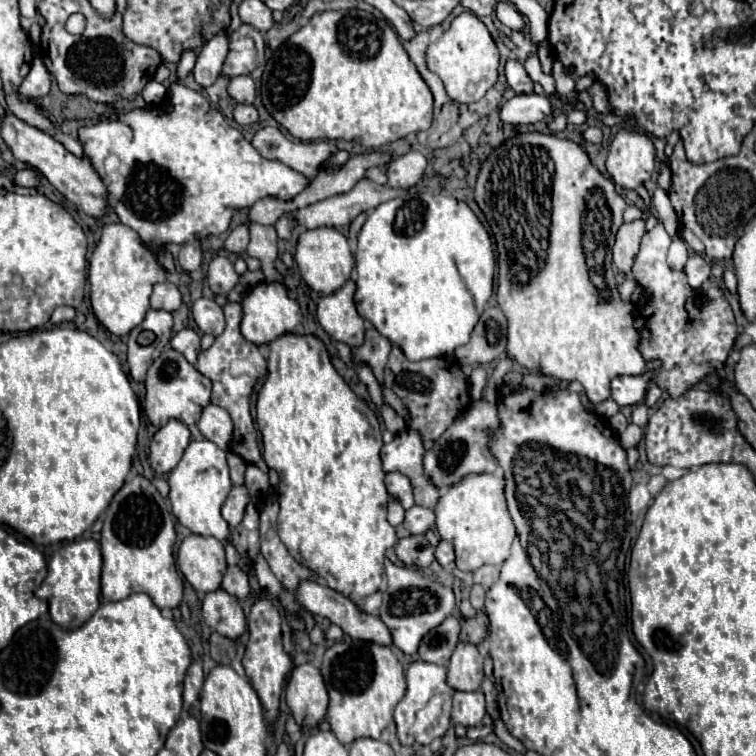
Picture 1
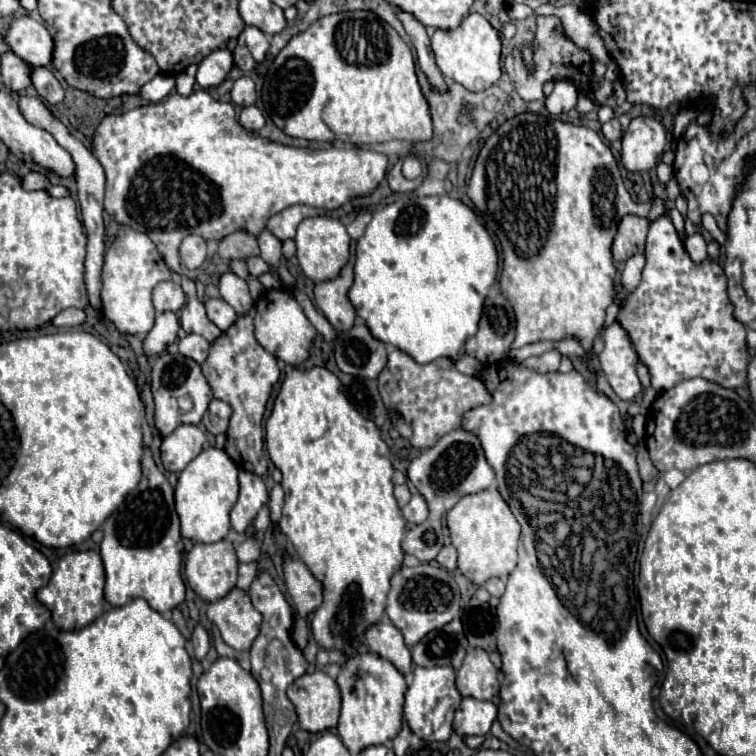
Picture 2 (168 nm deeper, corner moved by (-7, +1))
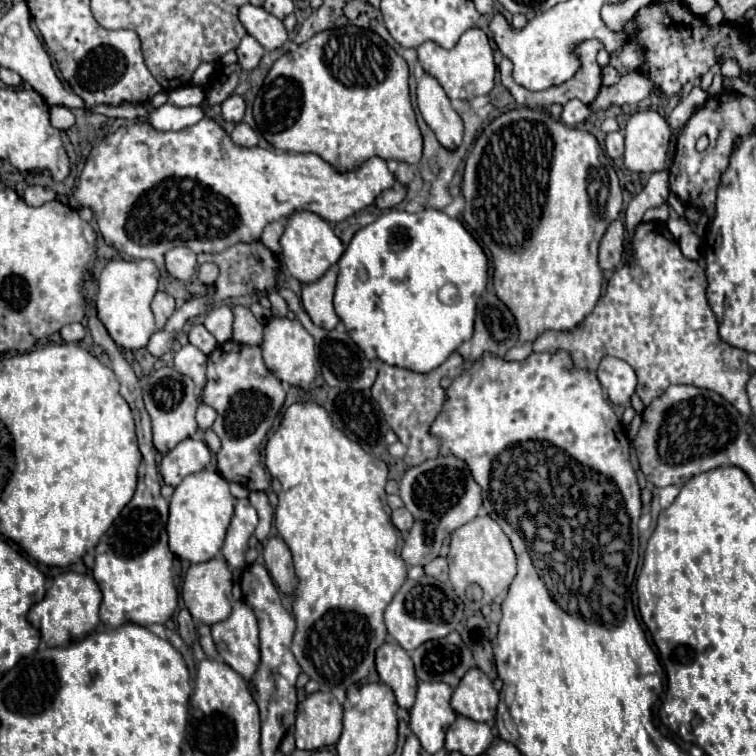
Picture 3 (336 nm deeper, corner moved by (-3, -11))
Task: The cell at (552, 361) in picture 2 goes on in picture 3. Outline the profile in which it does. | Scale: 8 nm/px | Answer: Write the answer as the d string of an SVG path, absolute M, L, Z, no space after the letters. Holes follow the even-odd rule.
M643 222L635 230L635 258L637 262L625 264L607 282L607 290L603 298L599 298L593 312L585 318L585 322L573 332L543 332L535 342L533 350L537 352L569 352L573 364L581 370L597 370L599 360L603 356L617 356L625 360L637 374L637 394L645 402L645 406L661 396L673 384L689 384L697 388L707 388L721 394L727 402L731 402L741 414L749 414L749 400L745 392L745 384L751 376L747 366L747 352L735 348L721 340L717 316L707 304L707 276L705 268L699 262L685 260L681 256L679 244L667 230L663 222Z

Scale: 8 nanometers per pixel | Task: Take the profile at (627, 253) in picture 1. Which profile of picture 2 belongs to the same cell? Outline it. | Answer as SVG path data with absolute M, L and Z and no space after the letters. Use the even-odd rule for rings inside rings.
M623 216L617 228L617 234L613 238L613 260L617 262L625 262L629 260L633 254L643 252L645 248L645 236L649 230L649 220L647 218L639 218L639 216Z

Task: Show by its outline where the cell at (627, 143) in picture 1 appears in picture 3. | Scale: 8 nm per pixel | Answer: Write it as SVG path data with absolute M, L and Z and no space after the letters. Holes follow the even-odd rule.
M657 112L633 114L625 128L625 166L637 174L663 170L669 136L669 124Z

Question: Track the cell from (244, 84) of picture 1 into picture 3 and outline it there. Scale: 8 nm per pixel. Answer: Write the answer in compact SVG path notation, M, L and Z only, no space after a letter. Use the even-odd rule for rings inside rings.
M231 94L223 104L221 104L221 114L227 122L241 122L245 114L245 100L237 94Z

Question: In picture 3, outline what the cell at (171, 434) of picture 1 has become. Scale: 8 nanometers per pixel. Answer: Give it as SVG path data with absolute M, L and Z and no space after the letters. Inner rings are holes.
M185 438L181 444L177 444L173 450L169 450L161 464L159 472L163 476L165 484L177 486L187 474L203 470L211 460L211 452L205 442Z

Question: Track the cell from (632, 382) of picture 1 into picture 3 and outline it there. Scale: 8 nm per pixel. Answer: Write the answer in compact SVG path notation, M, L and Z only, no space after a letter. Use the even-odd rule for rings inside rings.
M605 356L597 368L597 378L613 404L629 406L629 398L637 386L637 376L633 368L625 364L625 360Z

